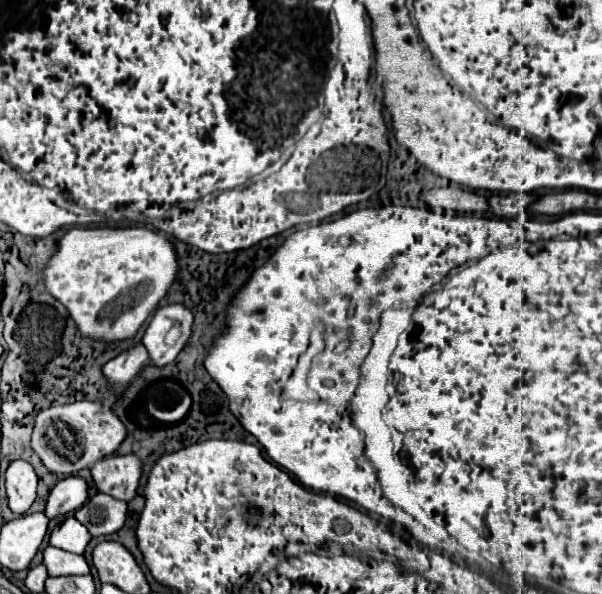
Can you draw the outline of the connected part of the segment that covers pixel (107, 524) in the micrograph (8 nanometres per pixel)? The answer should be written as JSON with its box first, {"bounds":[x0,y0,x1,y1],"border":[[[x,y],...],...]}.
{"bounds":[74,493,126,537],"border":[[[98,493],[90,497],[74,515],[88,527],[88,533],[92,537],[110,535],[122,529],[126,521],[126,503]]]}

